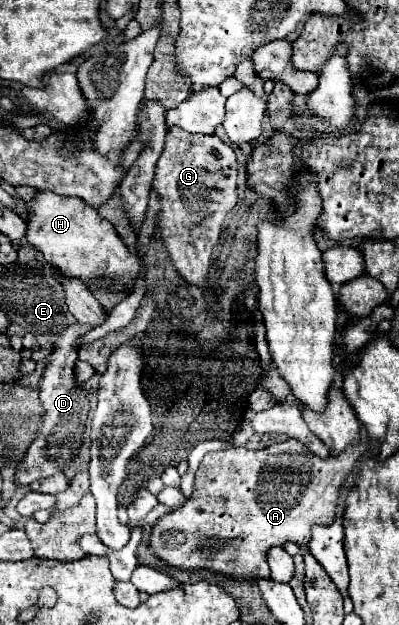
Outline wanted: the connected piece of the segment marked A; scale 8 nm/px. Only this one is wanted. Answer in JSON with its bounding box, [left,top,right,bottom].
[149,439,367,581]

